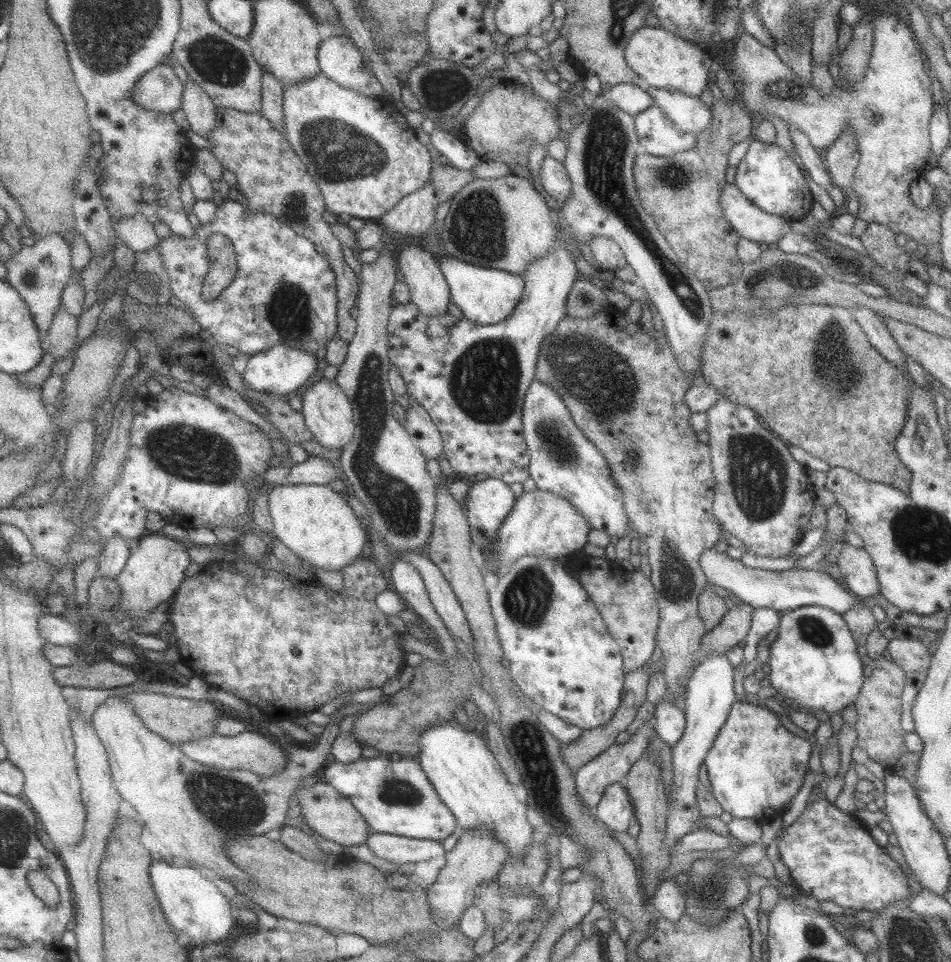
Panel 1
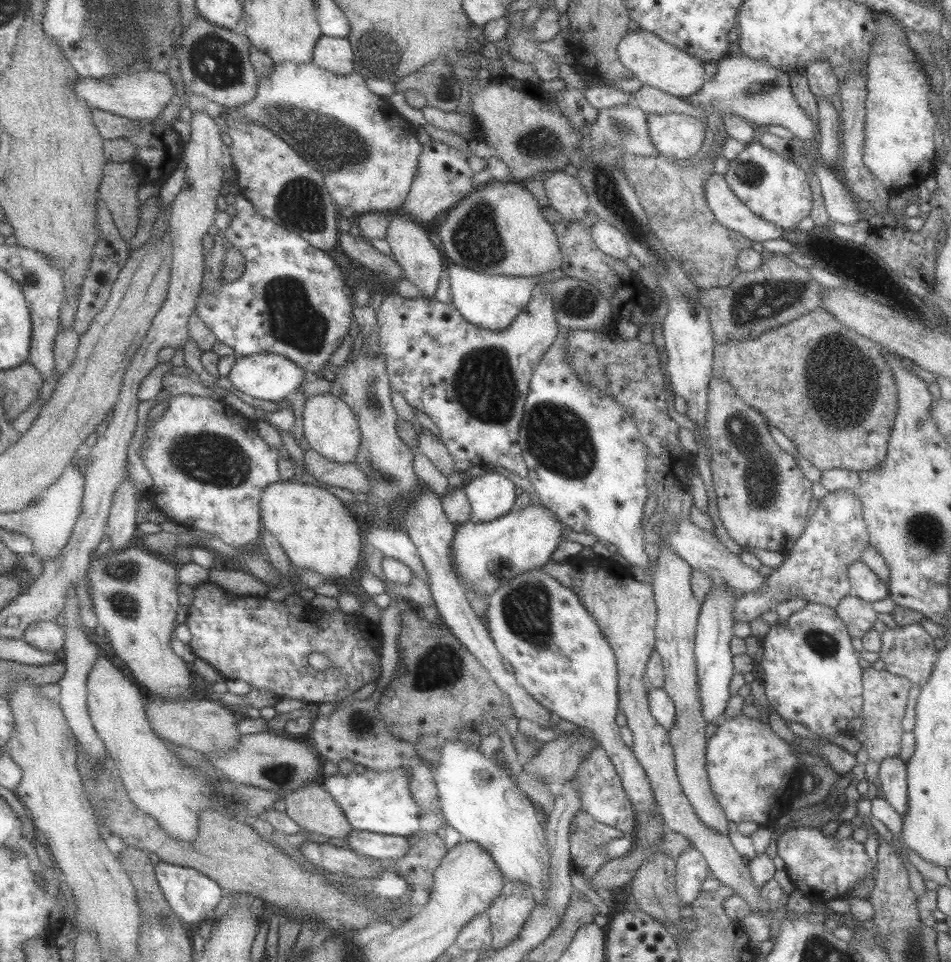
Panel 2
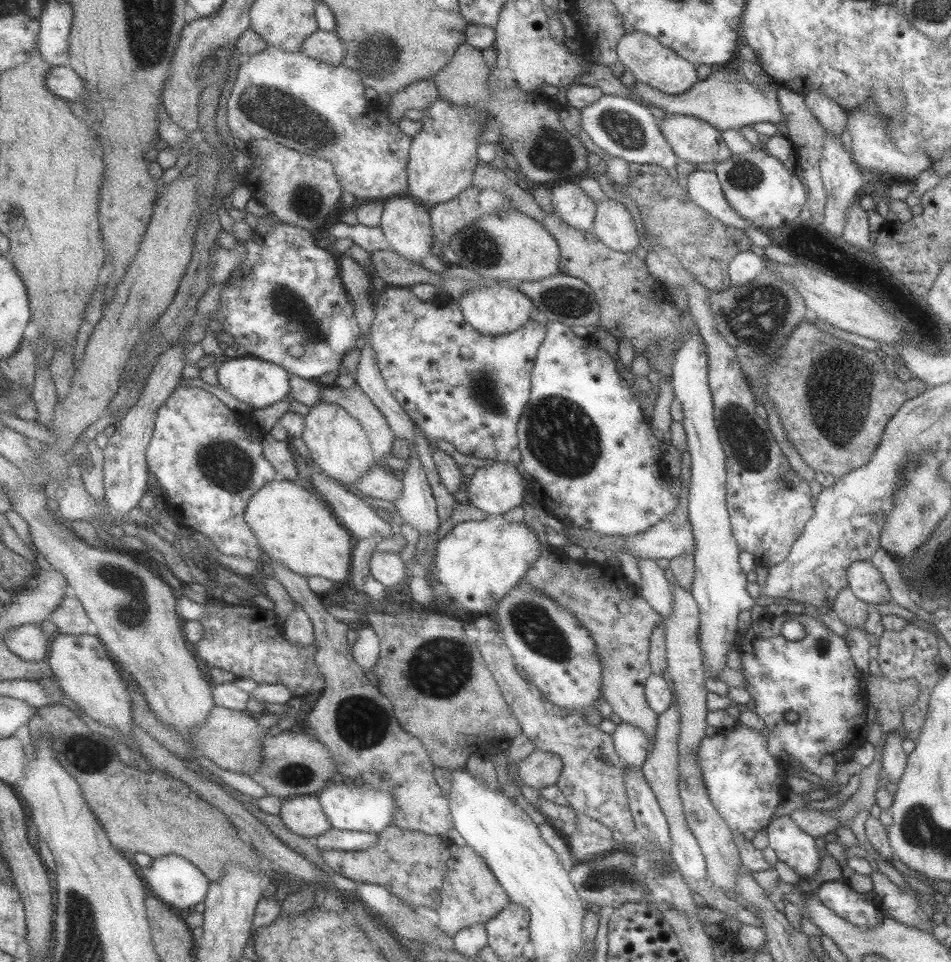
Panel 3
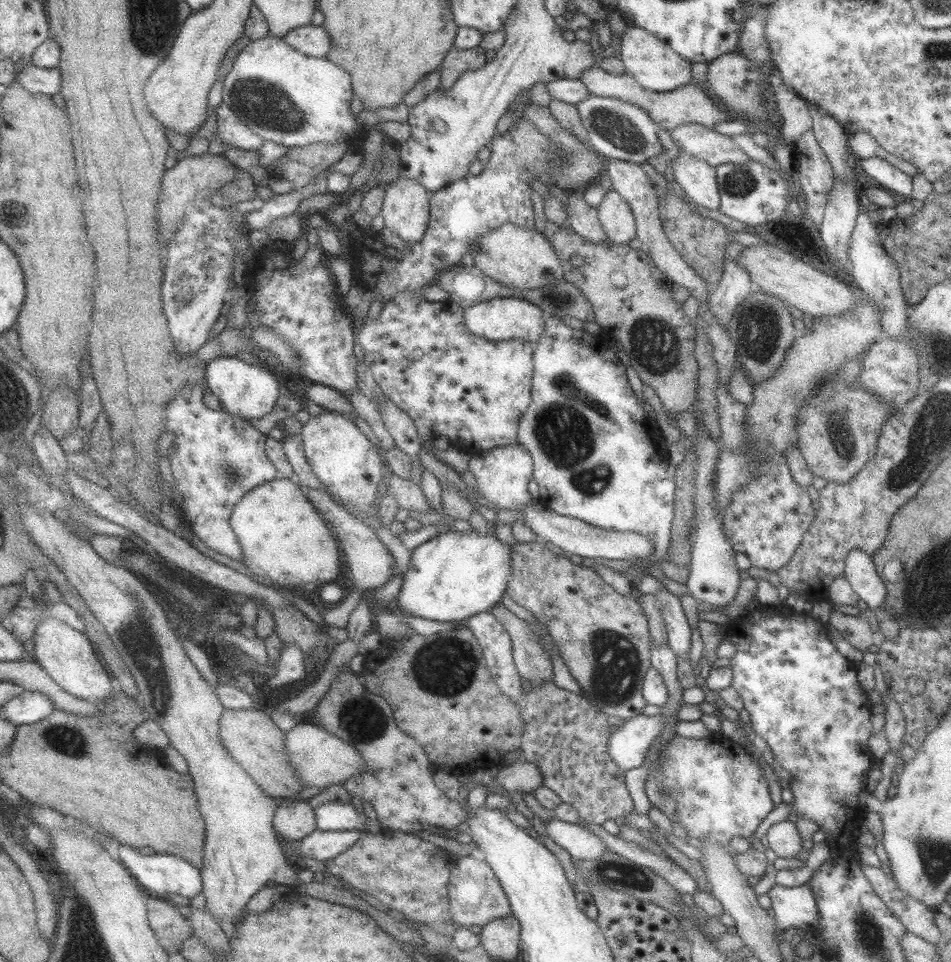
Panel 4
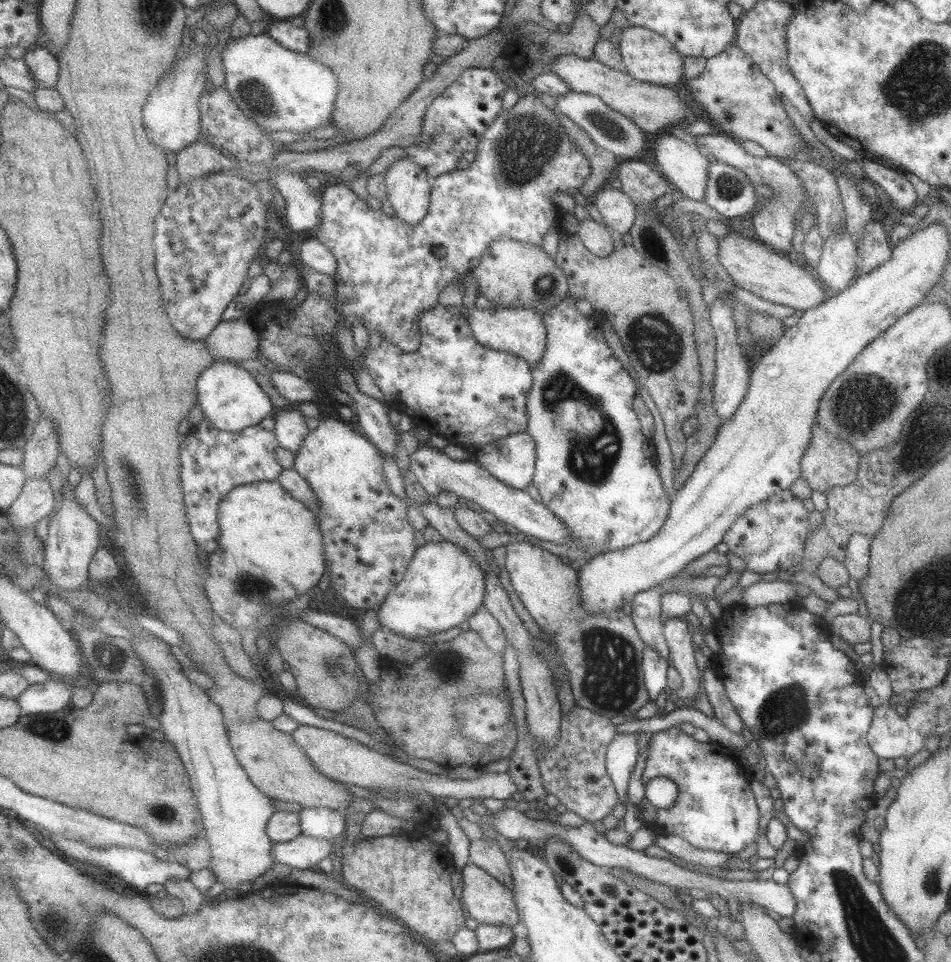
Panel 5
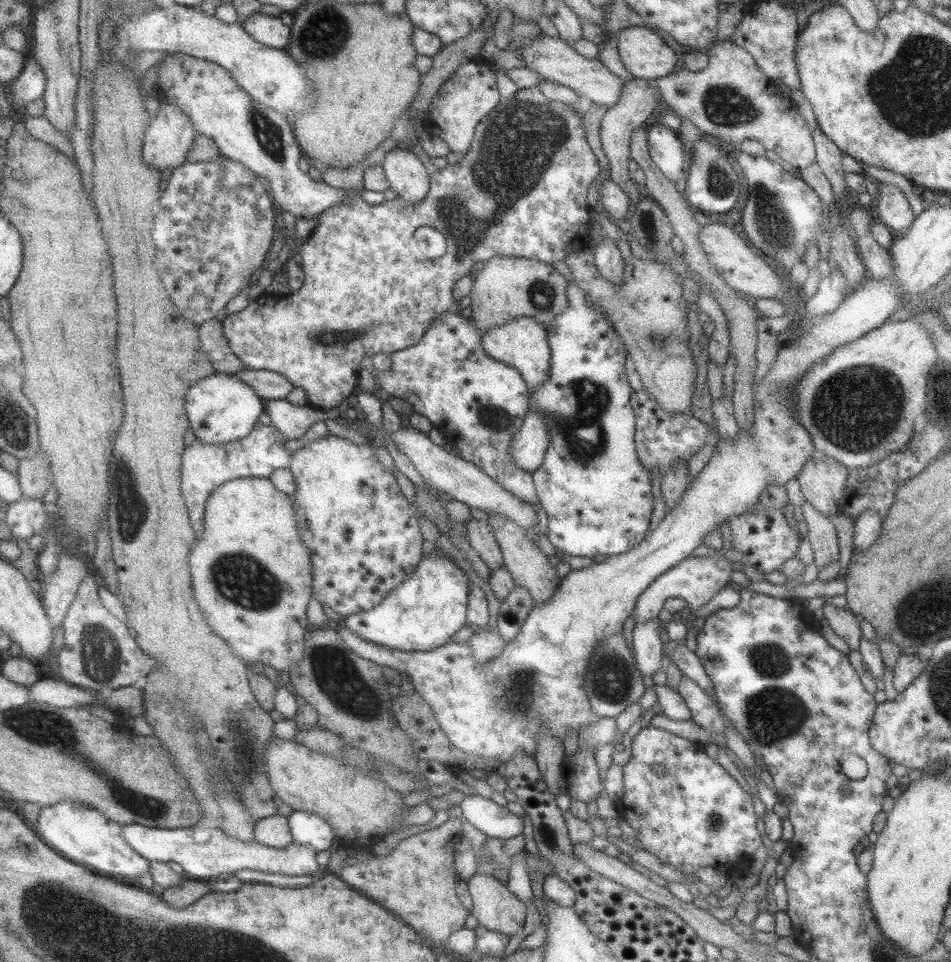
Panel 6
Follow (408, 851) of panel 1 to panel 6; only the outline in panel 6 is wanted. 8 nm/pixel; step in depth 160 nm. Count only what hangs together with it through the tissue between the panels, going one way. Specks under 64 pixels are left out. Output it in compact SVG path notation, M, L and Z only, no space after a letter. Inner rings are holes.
M202 822L187 828L149 828L140 824L125 824L122 825L122 837L137 854L148 861L166 863L171 860L182 867L185 877L202 881L244 868L285 876L313 875L321 870L313 848L295 842L283 848L271 848L253 840L236 839L221 829L209 828Z

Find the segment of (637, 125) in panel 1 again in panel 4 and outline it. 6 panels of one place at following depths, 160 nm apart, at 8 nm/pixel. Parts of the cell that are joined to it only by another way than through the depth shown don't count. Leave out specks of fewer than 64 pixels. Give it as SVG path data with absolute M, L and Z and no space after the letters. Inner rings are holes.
M687 124L670 131L672 142L685 153L710 164L747 164L748 156L727 135L721 135L709 127Z

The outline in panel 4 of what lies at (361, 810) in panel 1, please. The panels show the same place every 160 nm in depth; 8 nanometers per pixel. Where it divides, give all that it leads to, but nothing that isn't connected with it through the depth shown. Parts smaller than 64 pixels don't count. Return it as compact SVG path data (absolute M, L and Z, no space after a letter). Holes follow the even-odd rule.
M335 800L316 807L314 812L316 829L323 832L353 829L361 831L366 821L363 812L357 813L351 804Z

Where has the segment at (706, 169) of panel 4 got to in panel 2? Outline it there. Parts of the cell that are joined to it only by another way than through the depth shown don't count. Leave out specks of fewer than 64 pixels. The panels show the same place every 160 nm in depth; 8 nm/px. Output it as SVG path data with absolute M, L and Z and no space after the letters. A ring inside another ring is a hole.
M713 173L705 178L703 197L707 201L715 220L729 230L755 240L757 246L763 240L780 238L781 228L755 216L735 195L721 174Z

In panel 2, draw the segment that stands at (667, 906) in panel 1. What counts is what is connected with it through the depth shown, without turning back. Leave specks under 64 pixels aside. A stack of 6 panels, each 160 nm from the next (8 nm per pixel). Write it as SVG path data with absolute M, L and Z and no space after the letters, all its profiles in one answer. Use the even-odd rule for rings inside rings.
M693 847L686 848L675 858L675 886L682 904L689 905L701 891L701 882L708 878L707 863Z

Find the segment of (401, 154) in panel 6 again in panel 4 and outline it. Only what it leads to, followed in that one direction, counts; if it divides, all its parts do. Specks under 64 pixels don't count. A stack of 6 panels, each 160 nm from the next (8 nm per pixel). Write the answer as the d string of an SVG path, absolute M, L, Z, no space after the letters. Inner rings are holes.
M399 177L384 188L380 215L384 226L407 244L417 242L429 222L429 193L417 180Z

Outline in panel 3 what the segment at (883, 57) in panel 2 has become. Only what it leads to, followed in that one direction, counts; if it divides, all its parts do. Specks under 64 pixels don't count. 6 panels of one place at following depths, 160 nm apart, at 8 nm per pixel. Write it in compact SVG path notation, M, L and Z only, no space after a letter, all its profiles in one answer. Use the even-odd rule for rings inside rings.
M867 98L863 107L859 107L858 111L853 111L847 116L846 128L851 138L853 162L855 164L863 170L881 171L884 172L883 174L889 174L893 180L908 180L909 182L921 174L922 170L933 166L930 158L922 150L913 154L899 152L886 136L887 126L889 126L887 117L879 113L877 101L873 98Z

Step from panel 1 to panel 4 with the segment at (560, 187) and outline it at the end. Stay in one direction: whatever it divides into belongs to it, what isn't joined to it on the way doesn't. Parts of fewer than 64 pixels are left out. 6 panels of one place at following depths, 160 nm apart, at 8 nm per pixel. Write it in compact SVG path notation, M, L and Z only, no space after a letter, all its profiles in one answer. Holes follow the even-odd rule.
M568 192L568 203L564 204L568 214L568 226L581 238L599 244L608 240L598 221L595 208L587 206L581 194Z

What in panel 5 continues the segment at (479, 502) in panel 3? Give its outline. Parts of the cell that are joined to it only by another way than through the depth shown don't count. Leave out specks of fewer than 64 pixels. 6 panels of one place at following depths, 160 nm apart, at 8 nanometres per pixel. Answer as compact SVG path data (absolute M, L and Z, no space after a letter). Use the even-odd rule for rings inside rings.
M521 431L485 444L469 455L469 459L484 468L500 483L516 489L524 489L532 481L536 461L535 443L527 431Z

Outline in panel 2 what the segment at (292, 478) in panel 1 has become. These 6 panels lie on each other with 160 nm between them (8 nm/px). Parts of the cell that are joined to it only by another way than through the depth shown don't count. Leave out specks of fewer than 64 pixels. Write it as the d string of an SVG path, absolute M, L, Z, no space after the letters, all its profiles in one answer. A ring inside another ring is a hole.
M312 448L304 451L303 459L304 470L316 481L329 486L339 486L352 493L368 492L368 480L355 463L341 464L327 460Z

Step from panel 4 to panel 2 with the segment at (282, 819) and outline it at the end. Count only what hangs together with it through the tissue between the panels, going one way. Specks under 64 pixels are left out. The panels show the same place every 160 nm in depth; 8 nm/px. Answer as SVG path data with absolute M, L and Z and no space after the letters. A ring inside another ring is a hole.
M315 782L291 792L284 801L285 815L307 832L344 838L352 829L333 797Z

